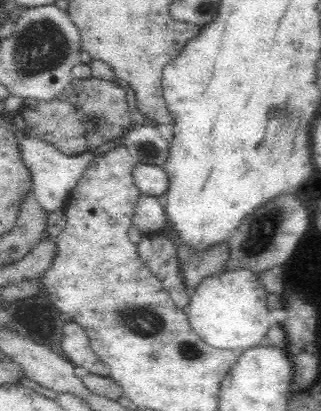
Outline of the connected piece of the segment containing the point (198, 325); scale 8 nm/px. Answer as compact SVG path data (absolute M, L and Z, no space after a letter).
M247 268L223 269L218 274L204 278L196 286L183 310L188 315L192 330L204 343L214 348L243 351L265 342L264 338L271 327L267 293L256 272Z

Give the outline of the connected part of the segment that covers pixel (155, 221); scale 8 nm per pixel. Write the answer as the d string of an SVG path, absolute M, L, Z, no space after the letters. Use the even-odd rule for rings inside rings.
M141 194L133 214L133 224L143 233L167 228L163 199Z

